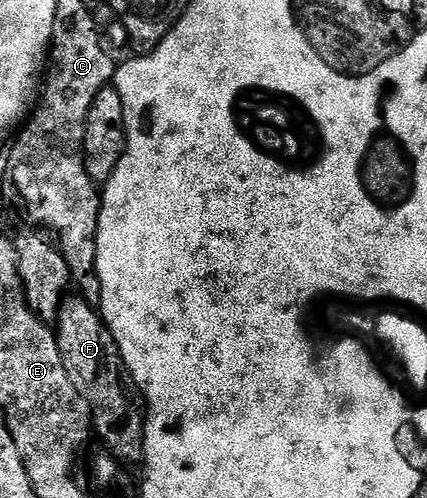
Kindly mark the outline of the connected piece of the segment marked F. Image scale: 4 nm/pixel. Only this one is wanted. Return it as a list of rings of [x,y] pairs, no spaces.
[[[81,294],[67,295],[58,308],[56,335],[64,370],[68,370],[72,386],[76,386],[88,402],[93,431],[106,443],[105,451],[127,465],[139,463],[144,454],[146,405],[136,382],[124,366],[116,338],[112,338],[108,326],[102,321],[101,311],[93,308]]]

